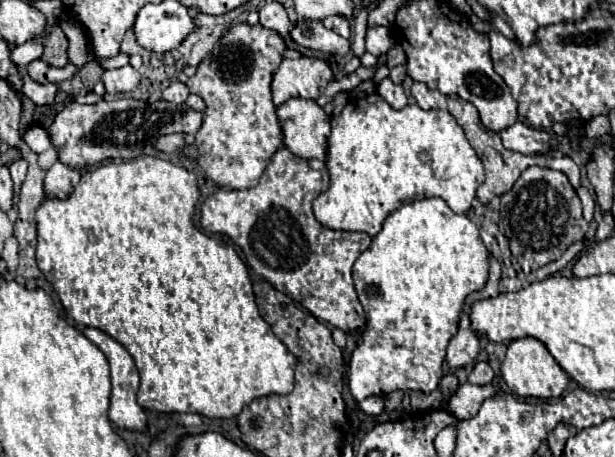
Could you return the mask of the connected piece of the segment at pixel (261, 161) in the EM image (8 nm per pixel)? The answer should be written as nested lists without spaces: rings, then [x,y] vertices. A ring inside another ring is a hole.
[[[237,24],[203,58],[197,74],[187,80],[187,88],[205,100],[205,124],[195,134],[199,148],[199,166],[221,188],[253,188],[267,162],[283,146],[283,134],[271,102],[271,76],[283,60],[283,38],[263,26]],[[221,54],[227,54],[221,56]],[[229,108],[229,118],[225,118]],[[215,114],[215,116],[209,116]]]

